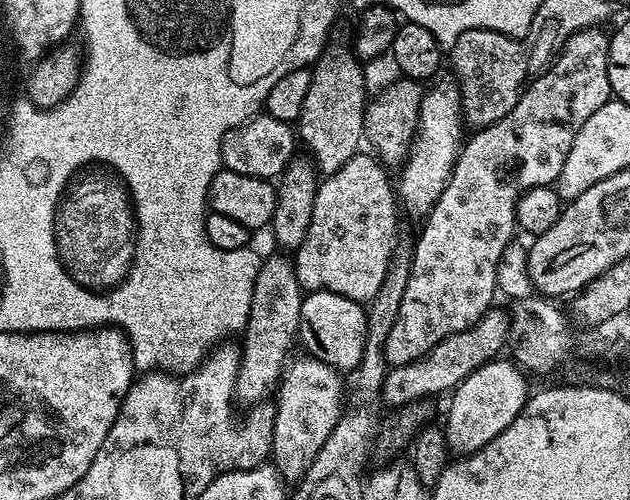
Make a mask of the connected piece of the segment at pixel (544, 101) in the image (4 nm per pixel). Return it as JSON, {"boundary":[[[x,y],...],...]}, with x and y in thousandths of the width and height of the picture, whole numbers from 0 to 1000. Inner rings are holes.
{"boundary":[[[954,50],[913,58],[911,70],[890,86],[892,102],[889,92],[878,122],[843,162],[825,200],[819,200],[813,224],[792,244],[754,258],[752,270],[738,278],[705,384],[668,446],[670,470],[654,498],[648,576],[641,576],[629,648],[622,648],[622,664],[616,664],[613,682],[613,720],[619,732],[659,724],[713,668],[756,648],[779,618],[783,604],[778,602],[790,572],[790,522],[797,518],[800,496],[819,476],[822,394],[833,380],[883,364],[921,252],[946,224],[946,216],[970,202],[965,160],[968,78],[963,62],[956,58]]]}

